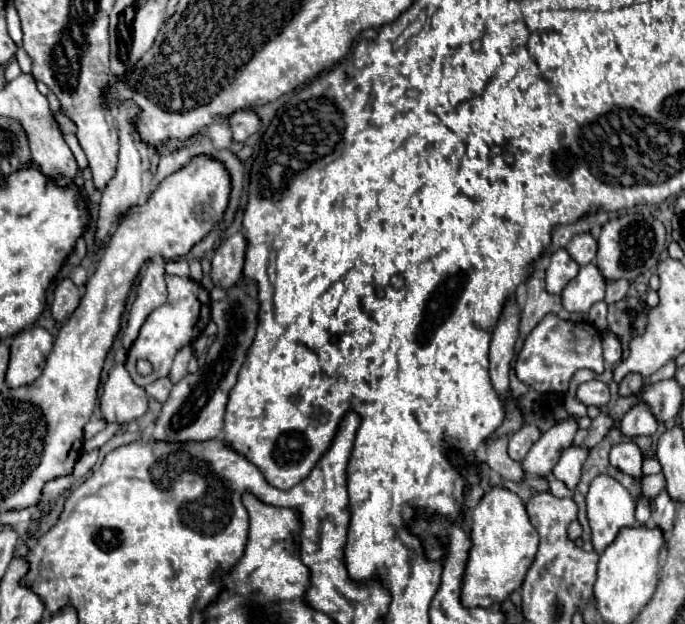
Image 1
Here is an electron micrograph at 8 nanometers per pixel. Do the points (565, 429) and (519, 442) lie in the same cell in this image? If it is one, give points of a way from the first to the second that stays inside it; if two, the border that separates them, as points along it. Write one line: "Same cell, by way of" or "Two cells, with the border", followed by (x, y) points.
Two cells, with the border (522, 462), (533, 447), (533, 444), (537, 443), (542, 433)

